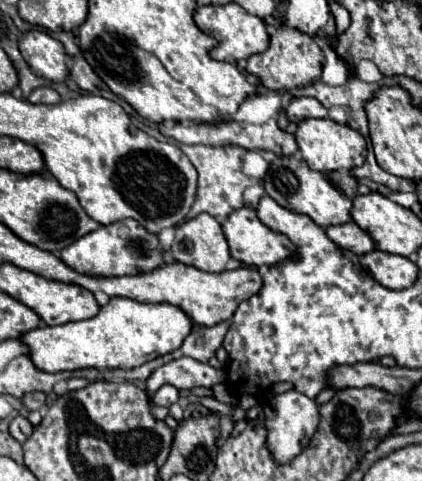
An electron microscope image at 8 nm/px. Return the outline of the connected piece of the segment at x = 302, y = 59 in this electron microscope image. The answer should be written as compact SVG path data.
M282 24L276 34L270 38L270 46L264 54L254 54L248 58L246 72L254 74L266 88L270 90L292 90L292 88L302 88L314 80L320 78L322 66L324 66L324 54L318 46L318 42L286 24Z

